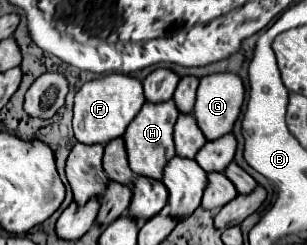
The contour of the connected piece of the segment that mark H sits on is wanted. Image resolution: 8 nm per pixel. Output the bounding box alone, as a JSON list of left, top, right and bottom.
[123,101,179,179]

